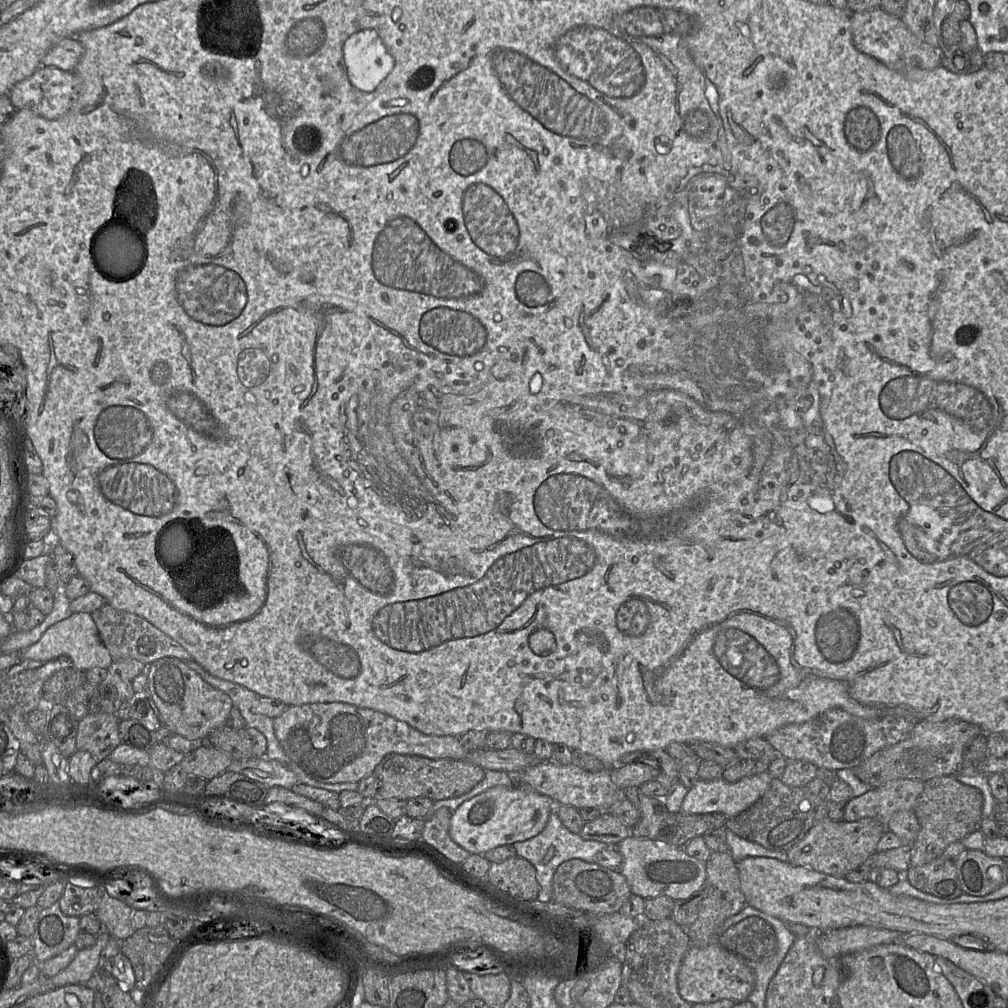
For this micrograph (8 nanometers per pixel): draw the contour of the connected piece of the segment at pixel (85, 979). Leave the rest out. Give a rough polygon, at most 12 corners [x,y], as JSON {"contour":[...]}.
{"contour":[[104,929],[96,943],[78,950],[72,962],[51,977],[52,988],[92,985],[100,954],[110,940]]}

